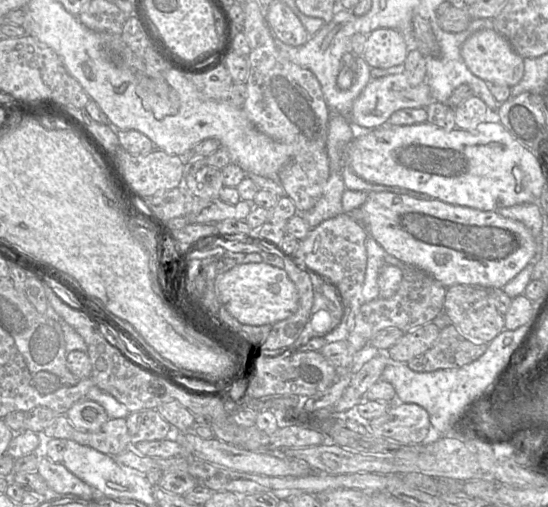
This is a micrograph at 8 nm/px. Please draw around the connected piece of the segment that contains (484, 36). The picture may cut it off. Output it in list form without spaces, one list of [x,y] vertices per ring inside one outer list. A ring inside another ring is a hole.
[[[482,29],[461,46],[468,69],[488,85],[513,87],[524,75],[524,59],[495,29]]]

